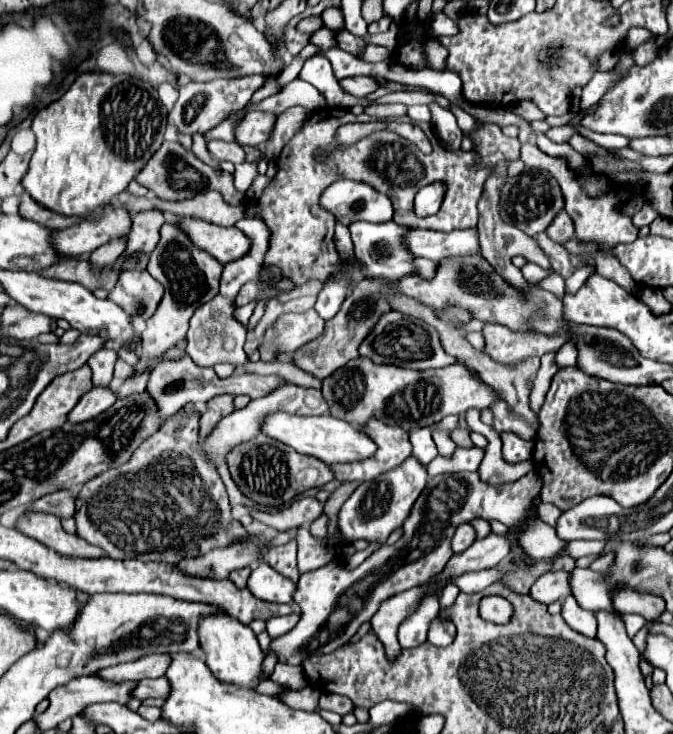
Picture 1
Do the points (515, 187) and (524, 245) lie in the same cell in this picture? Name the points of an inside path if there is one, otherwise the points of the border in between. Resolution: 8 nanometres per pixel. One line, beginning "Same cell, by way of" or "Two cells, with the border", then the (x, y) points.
Two cells, with the border (509, 178), (499, 189), (500, 216), (506, 224), (516, 226), (517, 229), (525, 232), (528, 236), (535, 237)

